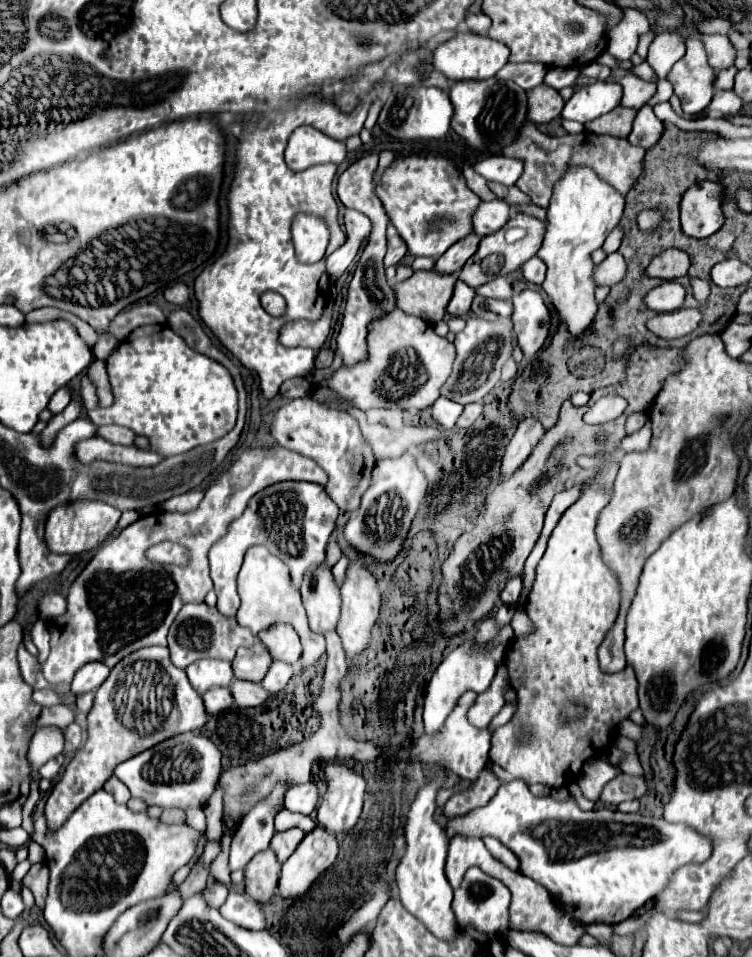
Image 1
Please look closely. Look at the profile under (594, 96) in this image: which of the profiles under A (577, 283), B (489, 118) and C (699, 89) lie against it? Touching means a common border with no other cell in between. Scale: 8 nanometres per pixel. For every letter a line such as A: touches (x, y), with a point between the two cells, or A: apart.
A: apart
B: apart
C: apart

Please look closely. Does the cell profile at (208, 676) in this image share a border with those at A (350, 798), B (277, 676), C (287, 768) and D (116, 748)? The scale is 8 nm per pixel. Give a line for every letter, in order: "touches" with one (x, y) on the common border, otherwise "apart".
A: apart
B: apart
C: apart
D: touches (191, 683)

